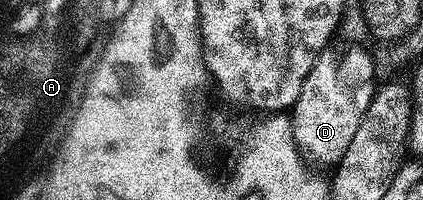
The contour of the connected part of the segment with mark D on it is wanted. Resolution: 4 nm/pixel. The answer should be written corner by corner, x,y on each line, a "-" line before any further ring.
353,48
342,60
336,60
332,51
326,50
303,82
303,90
291,109
291,119
293,137
306,161
314,165
336,166
347,154
347,148
355,138
355,130
359,130
359,122
363,122
367,114
367,106
371,106
375,91
373,79
377,76
377,68
373,65
374,57
366,52

